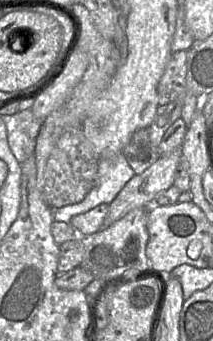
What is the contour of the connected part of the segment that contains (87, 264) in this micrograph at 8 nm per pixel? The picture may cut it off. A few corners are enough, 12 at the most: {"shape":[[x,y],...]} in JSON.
{"shape":[[148,209],[79,235],[99,290],[149,271]]}

